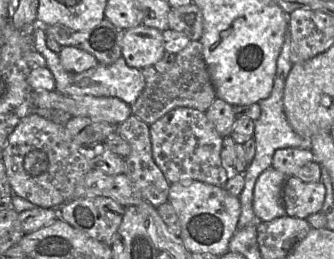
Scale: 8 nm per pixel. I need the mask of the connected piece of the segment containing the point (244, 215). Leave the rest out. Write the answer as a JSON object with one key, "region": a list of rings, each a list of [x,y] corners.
{"region":[[[289,26],[286,32],[285,41],[277,60],[277,70],[273,90],[271,95],[258,102],[261,107],[261,115],[254,124],[254,139],[256,142],[256,153],[252,162],[244,172],[245,184],[239,196],[241,204],[241,212],[238,220],[238,228],[244,228],[250,224],[257,222],[253,211],[253,193],[255,183],[259,175],[272,166],[273,154],[277,149],[289,147],[302,147],[310,149],[310,142],[303,140],[290,126],[283,107],[283,95],[287,77],[292,69],[291,61],[291,37]]]}

